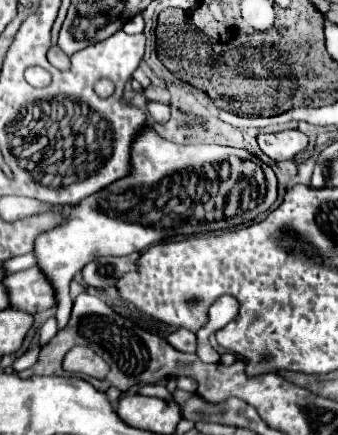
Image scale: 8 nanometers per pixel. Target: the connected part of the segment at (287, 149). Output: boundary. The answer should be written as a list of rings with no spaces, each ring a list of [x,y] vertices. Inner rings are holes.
[[[286,130],[286,132],[278,132],[278,134],[260,134],[258,146],[274,162],[292,160],[300,152],[306,150],[308,138],[300,130]]]

